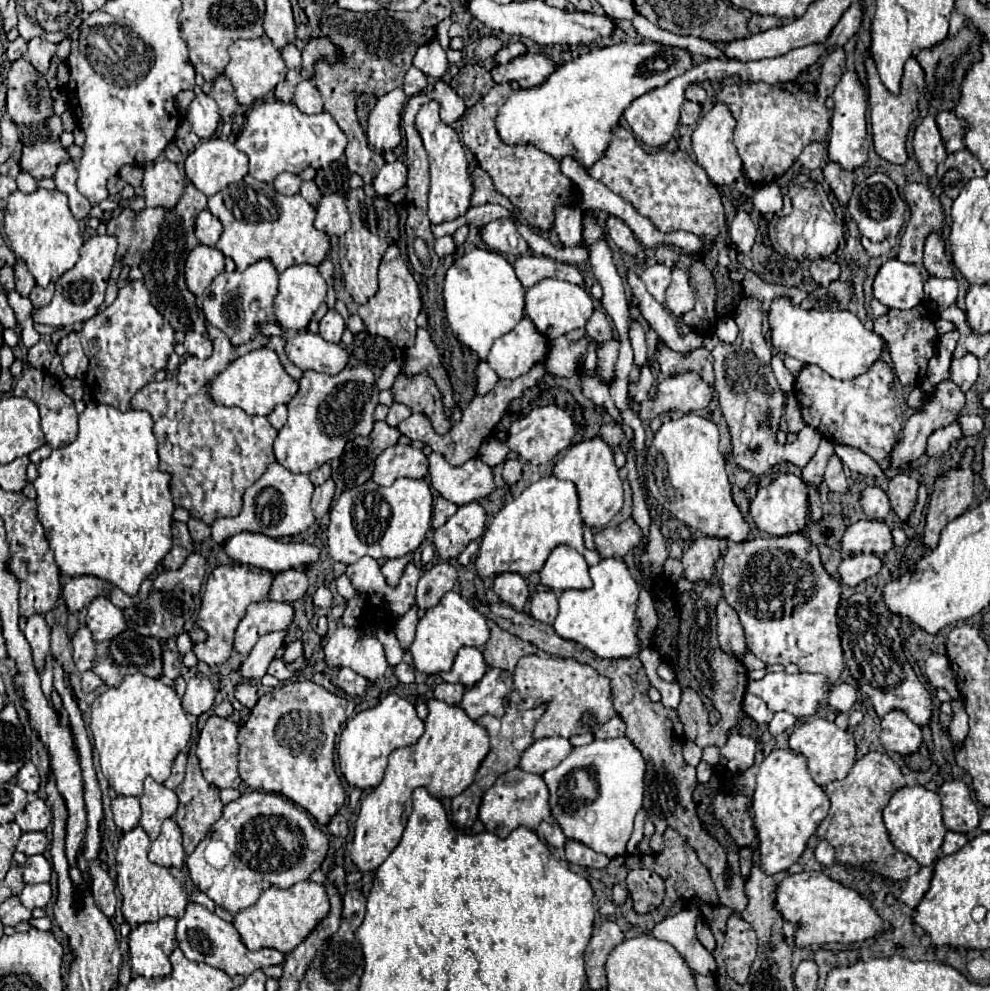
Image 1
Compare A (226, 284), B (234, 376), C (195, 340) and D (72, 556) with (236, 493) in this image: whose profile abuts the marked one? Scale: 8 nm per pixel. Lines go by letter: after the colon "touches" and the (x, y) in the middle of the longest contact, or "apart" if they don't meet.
A: touches (226, 333)
B: touches (233, 406)
C: touches (206, 357)
D: touches (157, 452)

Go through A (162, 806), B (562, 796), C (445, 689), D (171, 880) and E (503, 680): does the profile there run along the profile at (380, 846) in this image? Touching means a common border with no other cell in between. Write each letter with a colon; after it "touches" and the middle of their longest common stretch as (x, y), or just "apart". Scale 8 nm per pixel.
A: apart
B: apart
C: touches (443, 701)
D: apart
E: touches (465, 713)

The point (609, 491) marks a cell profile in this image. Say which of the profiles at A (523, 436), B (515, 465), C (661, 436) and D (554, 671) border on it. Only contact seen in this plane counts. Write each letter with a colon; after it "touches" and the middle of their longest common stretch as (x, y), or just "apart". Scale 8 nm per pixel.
A: touches (568, 447)
B: apart
C: apart
D: apart

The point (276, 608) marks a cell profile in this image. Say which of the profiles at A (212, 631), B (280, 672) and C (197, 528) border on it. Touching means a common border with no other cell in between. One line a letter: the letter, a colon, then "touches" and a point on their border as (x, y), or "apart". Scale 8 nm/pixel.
A: touches (241, 619)
B: apart
C: apart

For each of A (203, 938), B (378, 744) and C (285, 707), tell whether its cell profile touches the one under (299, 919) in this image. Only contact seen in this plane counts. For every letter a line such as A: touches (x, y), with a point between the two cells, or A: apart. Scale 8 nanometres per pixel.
A: touches (254, 949)
B: apart
C: apart

